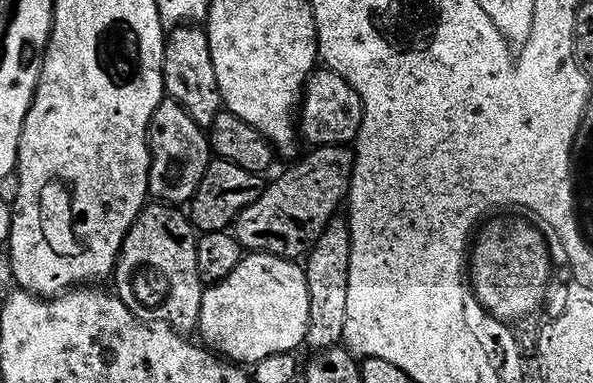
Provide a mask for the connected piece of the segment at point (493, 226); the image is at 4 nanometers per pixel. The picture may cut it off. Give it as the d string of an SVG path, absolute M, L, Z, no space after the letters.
M497 217L488 221L480 226L467 257L467 276L473 295L494 322L525 321L542 311L547 301L545 296L553 281L549 245L544 235L521 217Z

